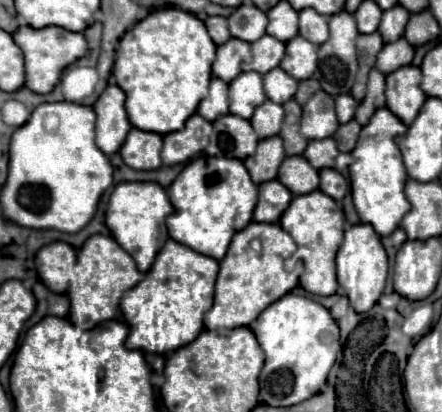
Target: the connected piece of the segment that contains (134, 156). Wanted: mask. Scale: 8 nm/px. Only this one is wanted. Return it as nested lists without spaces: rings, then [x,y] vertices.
[[[131,129],[125,145],[121,147],[123,161],[137,171],[151,171],[161,167],[161,135],[147,133],[141,129]]]

